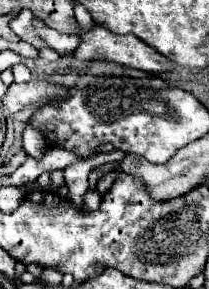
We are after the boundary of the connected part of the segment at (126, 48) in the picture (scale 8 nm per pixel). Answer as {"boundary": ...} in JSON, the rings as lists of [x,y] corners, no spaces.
{"boundary":[[[93,25],[89,33],[81,33],[81,45],[75,57],[81,61],[107,59],[149,73],[169,73],[175,69],[167,57],[153,51],[135,35],[115,35],[101,25]]]}

